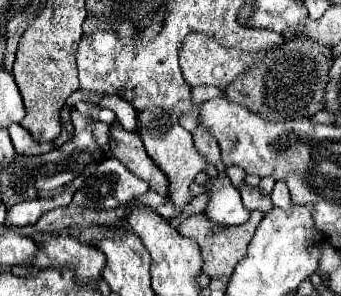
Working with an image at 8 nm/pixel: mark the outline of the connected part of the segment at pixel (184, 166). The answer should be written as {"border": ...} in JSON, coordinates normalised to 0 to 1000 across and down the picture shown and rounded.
{"border":[[[452,368],[452,375],[411,375],[405,389],[405,416],[411,416],[411,463],[422,476],[422,497],[428,497],[428,517],[434,530],[481,578],[481,591],[493,598],[493,672],[510,686],[516,706],[534,706],[545,686],[557,686],[563,659],[557,659],[557,618],[569,611],[569,598],[604,564],[604,537],[569,503],[569,483],[563,483],[563,456],[528,429],[522,416],[516,422],[499,422],[499,416],[481,416],[487,402],[469,395],[469,375]]]}

